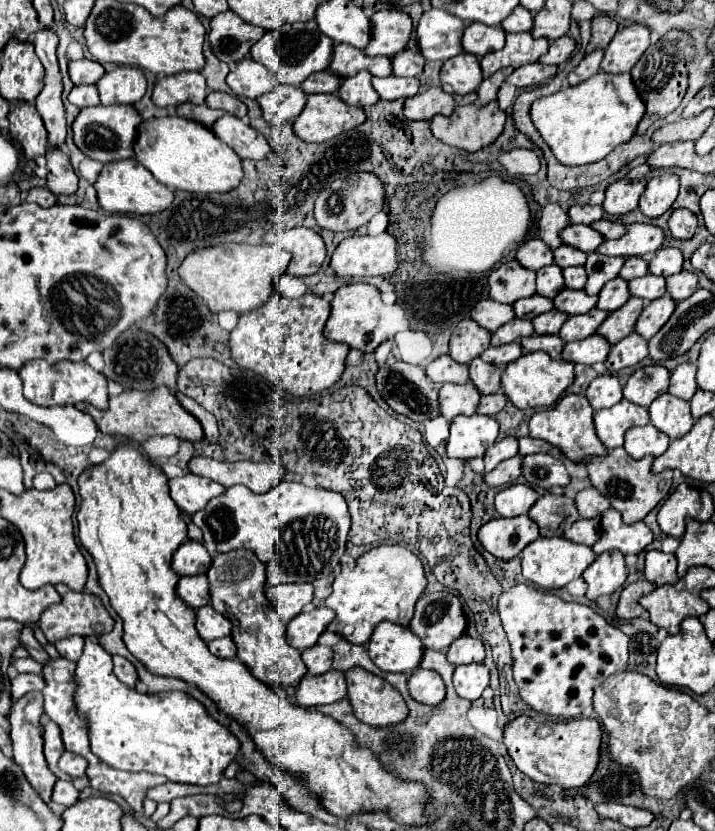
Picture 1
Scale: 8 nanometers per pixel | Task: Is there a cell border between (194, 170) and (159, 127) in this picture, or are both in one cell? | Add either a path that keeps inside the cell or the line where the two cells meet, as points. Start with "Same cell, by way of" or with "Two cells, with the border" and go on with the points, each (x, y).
Same cell, by way of (175, 150)

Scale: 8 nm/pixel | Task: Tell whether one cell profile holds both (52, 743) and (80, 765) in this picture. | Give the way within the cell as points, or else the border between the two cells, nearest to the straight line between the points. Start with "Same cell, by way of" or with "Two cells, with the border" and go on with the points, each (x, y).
Two cells, with the border (65, 751), (64, 754), (62, 754), (60, 761), (58, 762), (58, 766), (66, 774), (69, 774), (73, 779)

